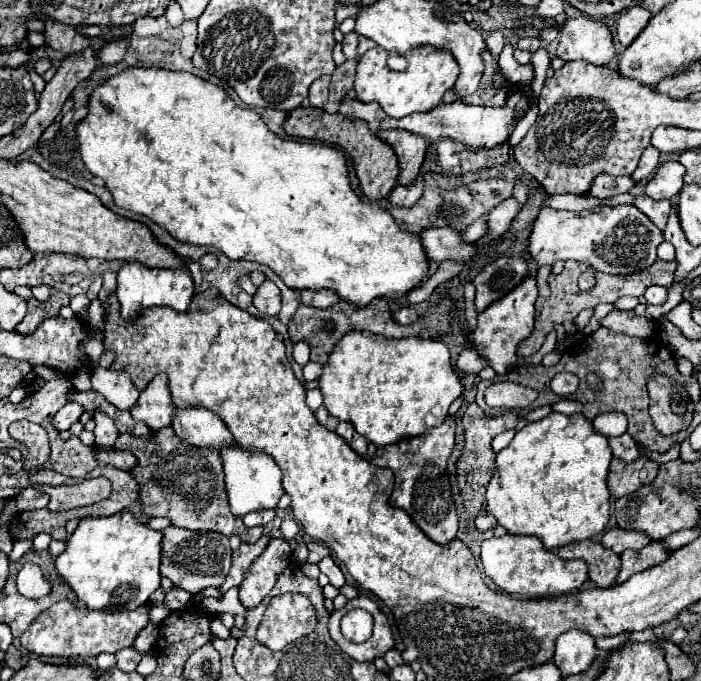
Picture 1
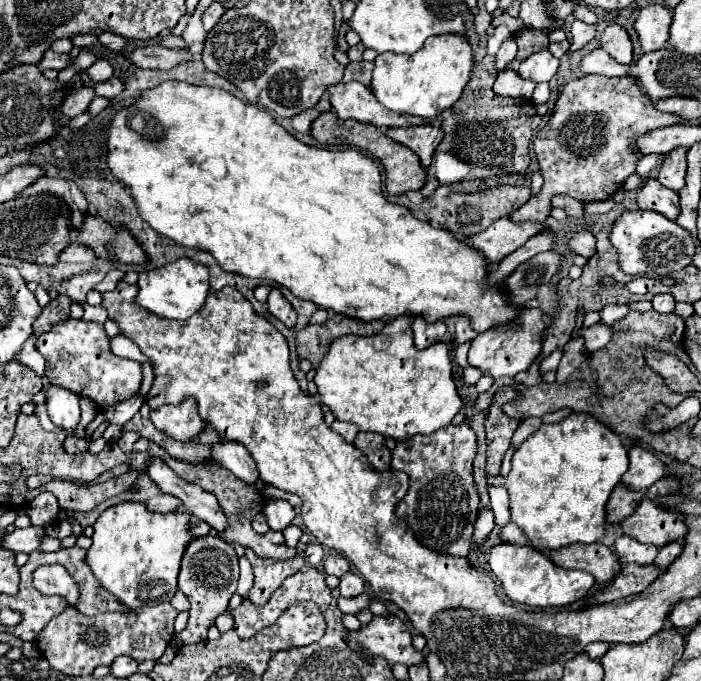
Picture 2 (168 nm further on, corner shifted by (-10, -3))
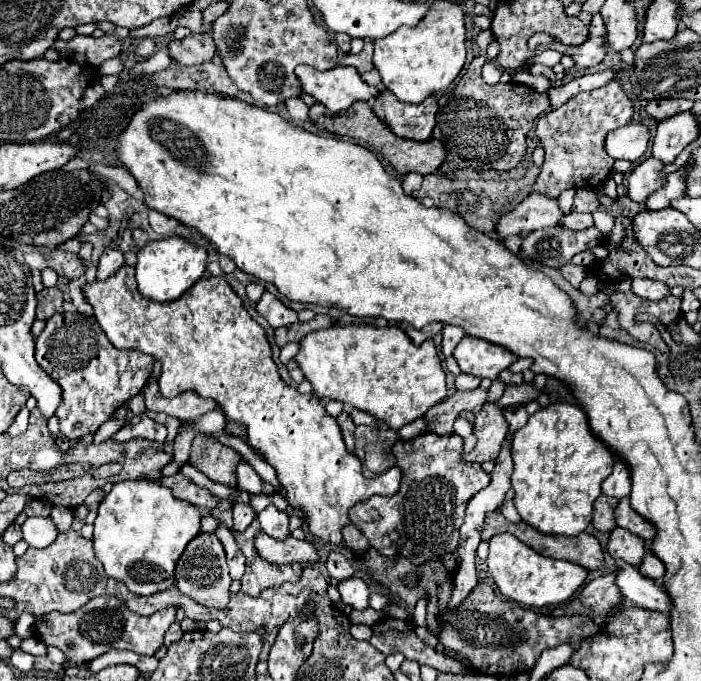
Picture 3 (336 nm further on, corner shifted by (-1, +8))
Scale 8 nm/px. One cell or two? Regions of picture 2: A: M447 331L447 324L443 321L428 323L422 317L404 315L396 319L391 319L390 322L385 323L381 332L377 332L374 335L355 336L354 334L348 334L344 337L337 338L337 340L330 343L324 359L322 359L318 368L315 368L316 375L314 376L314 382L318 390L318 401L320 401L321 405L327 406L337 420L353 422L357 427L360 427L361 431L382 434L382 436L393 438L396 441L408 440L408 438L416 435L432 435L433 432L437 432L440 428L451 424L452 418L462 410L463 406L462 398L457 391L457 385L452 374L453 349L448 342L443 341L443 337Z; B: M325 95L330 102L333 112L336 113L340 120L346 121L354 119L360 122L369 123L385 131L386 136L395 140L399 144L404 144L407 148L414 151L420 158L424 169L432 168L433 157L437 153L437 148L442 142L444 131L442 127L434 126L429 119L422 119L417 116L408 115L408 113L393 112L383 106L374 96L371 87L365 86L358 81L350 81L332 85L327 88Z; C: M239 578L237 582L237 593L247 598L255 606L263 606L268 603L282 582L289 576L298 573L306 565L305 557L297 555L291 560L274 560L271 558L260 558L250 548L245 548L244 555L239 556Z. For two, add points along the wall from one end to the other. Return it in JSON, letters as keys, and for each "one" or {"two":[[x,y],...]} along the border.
{"A":{"two":[[415,317],[410,329],[418,348],[442,341]]},"B":{"two":[[430,121],[417,125],[389,127],[384,130]]},"C":{"two":[[244,554],[244,557],[251,565],[253,575],[253,581],[246,594],[247,597]]}}

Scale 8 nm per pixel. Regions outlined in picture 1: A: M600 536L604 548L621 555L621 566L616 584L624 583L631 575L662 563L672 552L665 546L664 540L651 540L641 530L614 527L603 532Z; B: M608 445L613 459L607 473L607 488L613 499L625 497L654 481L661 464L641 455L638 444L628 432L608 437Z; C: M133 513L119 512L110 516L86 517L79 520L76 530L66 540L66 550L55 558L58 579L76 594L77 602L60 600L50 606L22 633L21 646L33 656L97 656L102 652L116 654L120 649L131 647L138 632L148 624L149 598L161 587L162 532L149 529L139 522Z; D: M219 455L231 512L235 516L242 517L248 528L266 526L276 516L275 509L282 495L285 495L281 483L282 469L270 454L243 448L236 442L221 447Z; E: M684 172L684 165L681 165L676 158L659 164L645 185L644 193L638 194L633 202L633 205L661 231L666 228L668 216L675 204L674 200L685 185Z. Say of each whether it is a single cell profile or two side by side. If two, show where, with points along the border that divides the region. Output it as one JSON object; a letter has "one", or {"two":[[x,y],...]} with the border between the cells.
{"A":{"two":[[651,540],[644,547],[637,550],[629,548],[620,554]]},"B":{"two":[[640,454],[636,459],[628,461],[617,456],[613,457]]},"C":{"two":[[77,602],[82,603],[89,609],[111,610],[132,609],[144,603],[148,604]]},"D":{"two":[[274,509],[262,508],[241,516]]},"E":{"two":[[643,193],[656,200],[673,200]]}}

